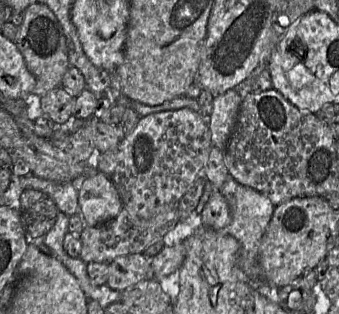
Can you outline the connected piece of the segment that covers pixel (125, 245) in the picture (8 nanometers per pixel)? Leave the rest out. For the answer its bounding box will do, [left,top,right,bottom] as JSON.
[80,204,178,263]

